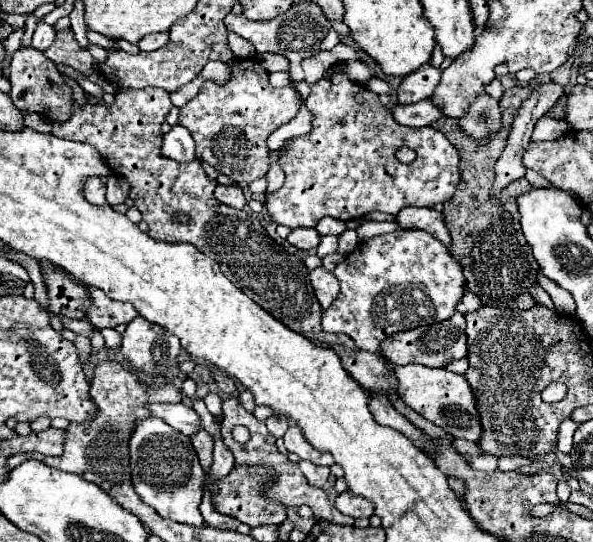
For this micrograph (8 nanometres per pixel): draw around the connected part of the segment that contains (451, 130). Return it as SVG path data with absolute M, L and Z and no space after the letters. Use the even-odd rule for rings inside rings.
M515 86L505 90L499 104L503 110L503 128L499 134L489 136L487 144L477 144L475 140L469 140L459 128L457 120L441 116L431 126L439 130L459 152L459 174L461 182L457 186L457 192L447 200L443 206L443 220L451 234L451 254L457 258L457 262L463 266L463 274L467 280L467 288L481 298L483 304L497 306L497 308L521 308L527 310L535 302L529 294L529 288L535 284L537 276L537 260L531 254L531 248L519 228L519 212L517 212L517 194L527 192L533 188L525 178L509 184L505 192L501 192L499 198L489 194L489 188L493 184L493 164L501 156L505 148L505 140L509 136L511 120L521 104L507 104L507 92L523 94L523 100L531 94L531 86Z

